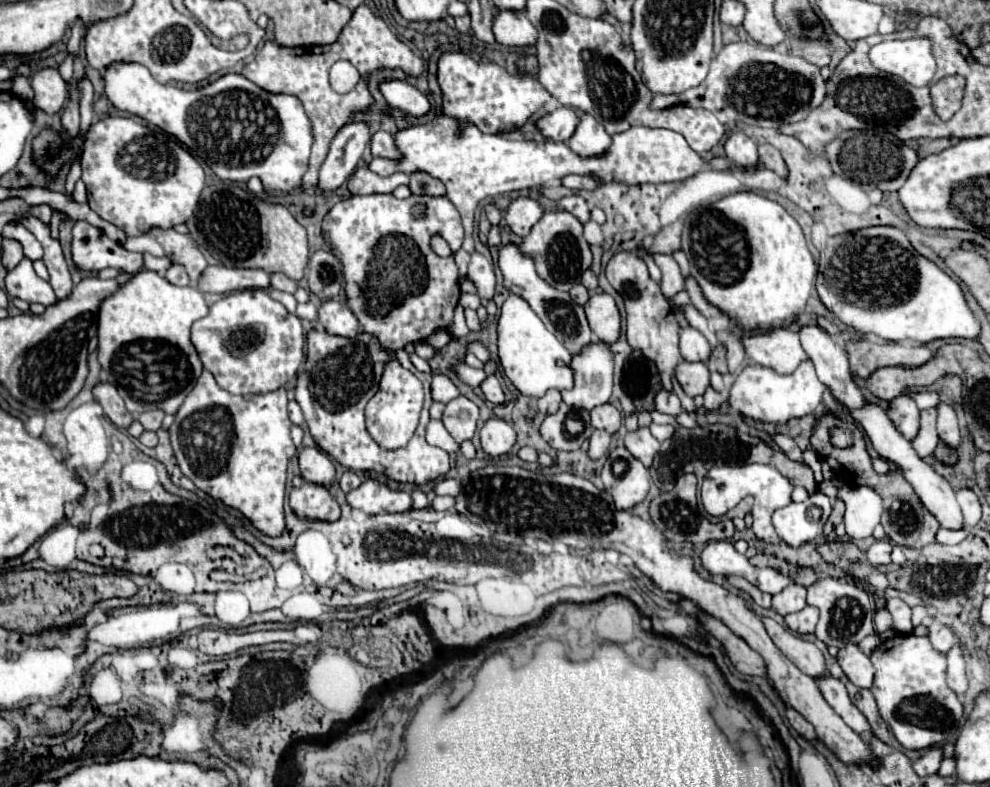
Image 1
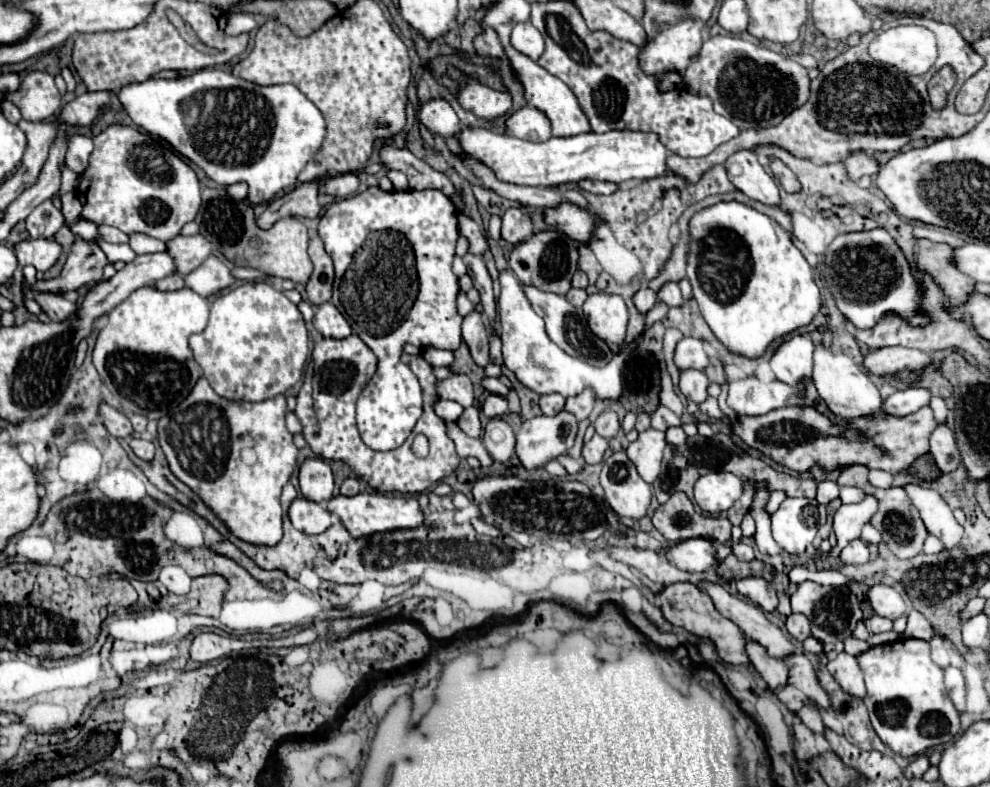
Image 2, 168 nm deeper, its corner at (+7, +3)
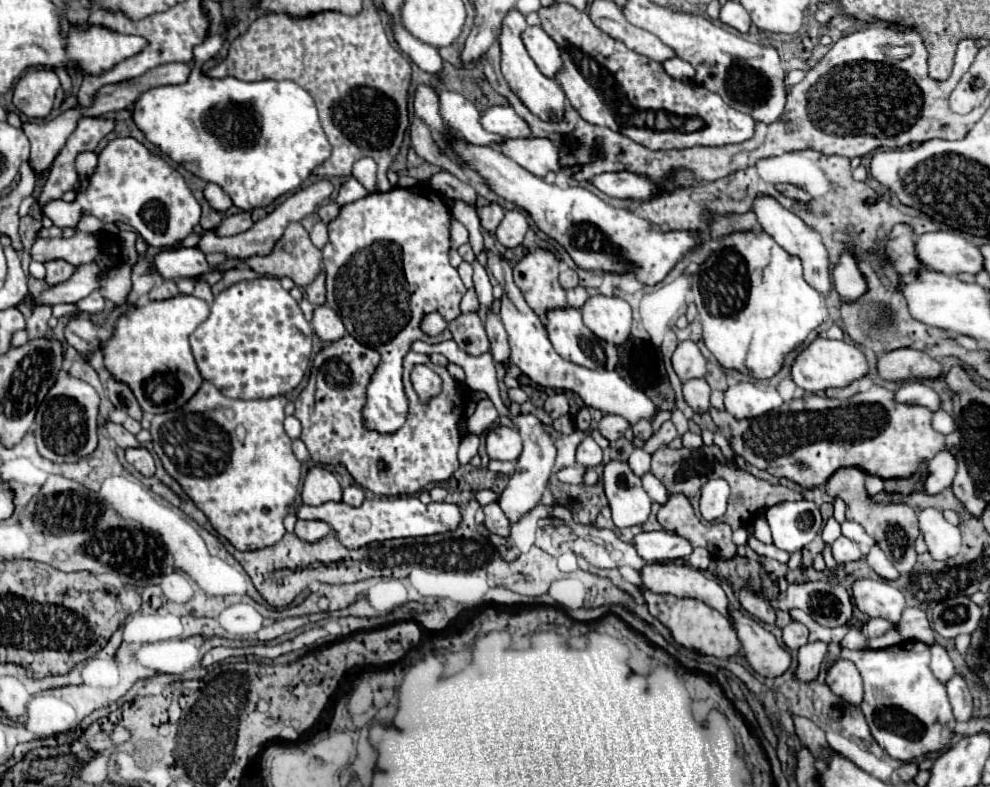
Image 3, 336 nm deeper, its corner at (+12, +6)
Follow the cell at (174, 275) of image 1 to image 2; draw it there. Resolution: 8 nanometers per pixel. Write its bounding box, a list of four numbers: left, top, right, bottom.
[156,274,184,290]

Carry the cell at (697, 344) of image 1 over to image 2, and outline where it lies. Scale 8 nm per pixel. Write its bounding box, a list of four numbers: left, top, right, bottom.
[674,338,708,370]

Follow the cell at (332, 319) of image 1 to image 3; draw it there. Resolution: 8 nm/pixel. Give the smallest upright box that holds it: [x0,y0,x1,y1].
[311,305,345,343]

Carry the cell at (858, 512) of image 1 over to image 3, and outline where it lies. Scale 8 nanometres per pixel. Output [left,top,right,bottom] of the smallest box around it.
[821,517,841,543]

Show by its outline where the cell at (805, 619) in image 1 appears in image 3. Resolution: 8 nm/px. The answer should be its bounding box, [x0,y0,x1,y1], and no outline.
[783,621,809,651]

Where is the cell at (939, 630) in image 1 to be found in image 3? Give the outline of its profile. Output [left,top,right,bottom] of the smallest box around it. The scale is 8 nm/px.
[931,645,955,683]

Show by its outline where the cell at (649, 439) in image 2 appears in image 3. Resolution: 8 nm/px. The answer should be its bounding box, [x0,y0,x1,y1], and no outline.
[643,473,669,505]

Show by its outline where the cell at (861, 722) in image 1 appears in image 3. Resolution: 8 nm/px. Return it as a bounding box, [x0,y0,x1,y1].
[729,607,789,677]

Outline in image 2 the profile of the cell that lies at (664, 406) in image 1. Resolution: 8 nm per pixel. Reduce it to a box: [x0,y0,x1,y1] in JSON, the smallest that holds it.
[650,406,680,430]

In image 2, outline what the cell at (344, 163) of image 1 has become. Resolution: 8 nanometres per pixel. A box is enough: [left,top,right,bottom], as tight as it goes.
[258,174,330,228]

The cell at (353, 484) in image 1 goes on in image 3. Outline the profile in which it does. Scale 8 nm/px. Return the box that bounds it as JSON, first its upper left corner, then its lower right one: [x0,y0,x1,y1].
[343,485,365,507]

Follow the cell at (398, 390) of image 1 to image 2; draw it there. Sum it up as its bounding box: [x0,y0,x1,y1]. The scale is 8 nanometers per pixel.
[318,188,462,452]

